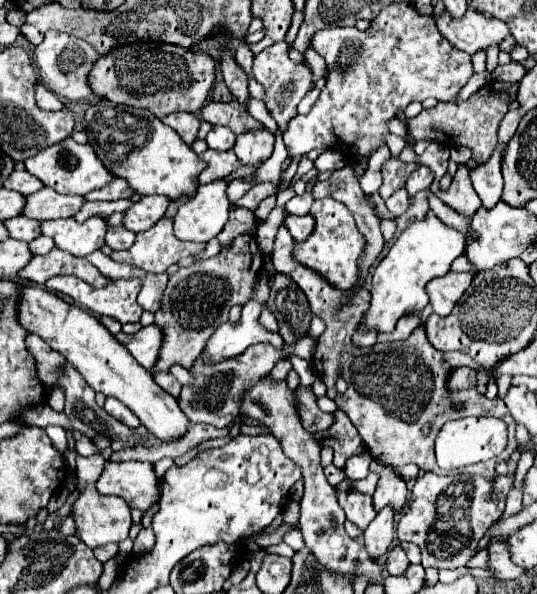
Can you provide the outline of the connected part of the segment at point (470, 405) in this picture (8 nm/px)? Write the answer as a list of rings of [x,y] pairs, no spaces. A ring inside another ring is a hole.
[[[279,228],[277,232],[277,240],[275,240],[275,250],[273,250],[273,264],[275,264],[275,270],[281,272],[286,276],[289,276],[307,296],[309,300],[309,306],[311,306],[311,312],[317,314],[323,322],[325,322],[325,332],[319,336],[317,340],[317,348],[315,348],[315,354],[311,358],[311,364],[317,372],[317,376],[327,384],[327,396],[335,400],[335,404],[349,416],[349,420],[353,422],[353,426],[359,430],[359,436],[363,438],[369,454],[377,460],[381,460],[383,464],[387,466],[405,466],[405,464],[417,464],[421,470],[427,470],[427,472],[435,472],[435,474],[445,474],[445,470],[441,470],[435,462],[435,432],[441,430],[443,422],[447,422],[447,418],[463,418],[463,416],[493,416],[493,418],[501,418],[507,428],[509,428],[509,444],[507,448],[501,452],[501,456],[497,458],[491,458],[487,462],[479,462],[479,464],[472,465],[471,468],[461,468],[459,472],[463,474],[481,474],[489,480],[495,478],[495,464],[499,460],[507,460],[515,450],[517,450],[517,440],[515,440],[515,420],[511,418],[509,410],[505,408],[505,402],[501,398],[495,398],[495,400],[487,400],[483,394],[477,392],[477,388],[467,388],[467,390],[459,390],[459,392],[449,392],[447,390],[447,380],[449,380],[449,374],[453,372],[453,368],[443,360],[443,352],[437,352],[433,350],[433,346],[429,344],[427,336],[425,336],[425,328],[419,326],[413,330],[413,334],[407,338],[407,340],[401,340],[401,342],[389,342],[389,344],[375,344],[375,346],[367,346],[367,348],[361,348],[361,346],[355,346],[351,336],[357,332],[357,322],[363,318],[363,314],[367,312],[369,308],[369,302],[371,302],[371,294],[369,290],[361,288],[359,292],[355,294],[349,294],[349,292],[341,292],[329,284],[325,284],[325,280],[321,280],[321,276],[313,276],[313,272],[309,272],[307,268],[301,268],[299,264],[293,264],[293,256],[289,256],[289,248],[293,246],[293,238],[289,236],[289,230],[287,228]],[[339,374],[345,378],[347,382],[347,390],[345,394],[339,394],[335,390],[335,382],[339,378]],[[453,402],[463,402],[465,410],[461,412],[455,412],[451,410],[451,404]],[[429,422],[431,424],[431,434],[429,436],[423,436],[421,434],[421,428],[423,424]]]

